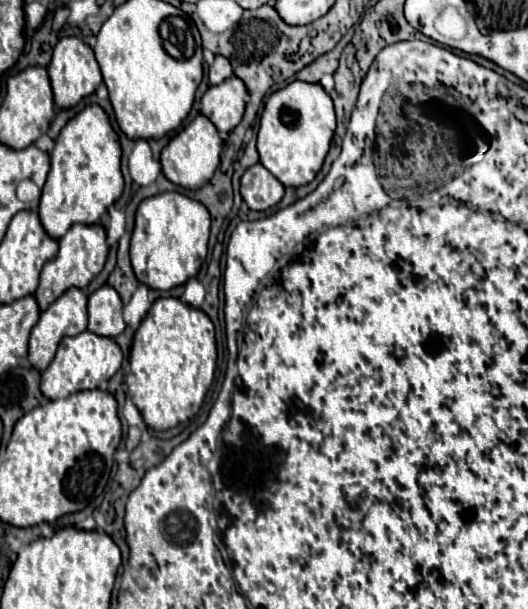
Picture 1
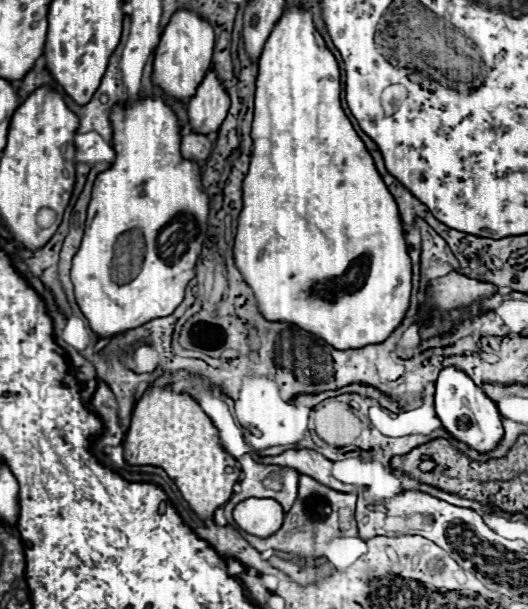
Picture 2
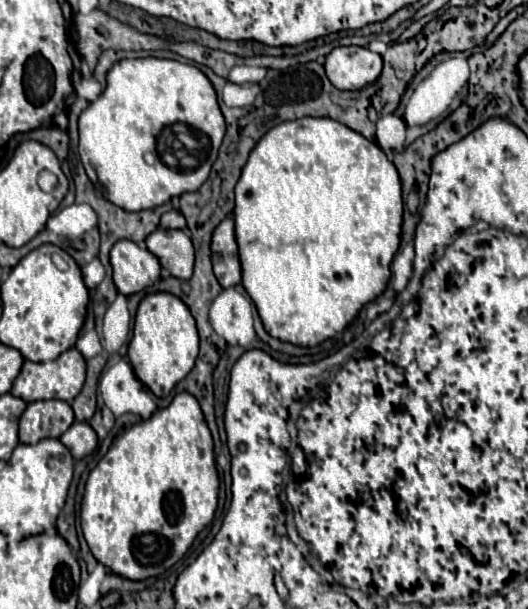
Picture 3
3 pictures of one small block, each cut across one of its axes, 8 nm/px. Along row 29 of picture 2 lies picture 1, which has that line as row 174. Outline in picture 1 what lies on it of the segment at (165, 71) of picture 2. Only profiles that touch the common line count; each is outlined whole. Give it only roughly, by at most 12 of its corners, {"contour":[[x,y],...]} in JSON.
{"contour":[[198,114],[162,150],[166,178],[206,184],[224,140]]}

